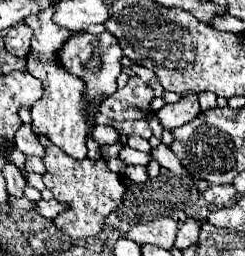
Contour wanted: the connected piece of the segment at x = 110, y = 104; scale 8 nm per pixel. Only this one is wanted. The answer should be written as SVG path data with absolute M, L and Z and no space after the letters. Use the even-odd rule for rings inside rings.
M131 76L125 88L119 88L101 104L101 114L113 120L139 120L151 114L151 100L155 98L151 86L139 76Z

